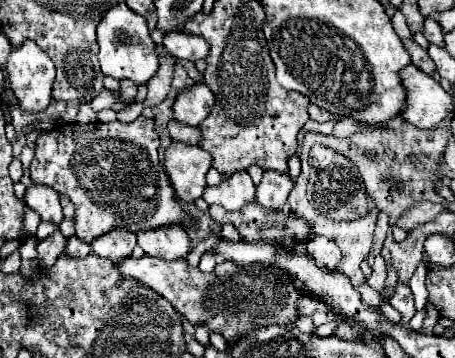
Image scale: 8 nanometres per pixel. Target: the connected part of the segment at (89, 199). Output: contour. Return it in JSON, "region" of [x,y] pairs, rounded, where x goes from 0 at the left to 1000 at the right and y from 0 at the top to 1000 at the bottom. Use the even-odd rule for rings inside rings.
{"region":[[[308,324],[290,346],[268,341],[202,341],[202,346],[136,346],[110,369],[92,369],[79,391],[79,436],[66,464],[66,497],[75,514],[97,514],[119,525],[127,542],[154,553],[167,581],[163,626],[167,659],[185,676],[202,676],[215,659],[251,642],[277,637],[295,654],[356,637],[356,631],[422,631],[422,609],[400,587],[396,564],[382,553],[382,525],[369,508],[365,475],[347,447],[352,385],[338,363],[338,341],[321,324]]]}

